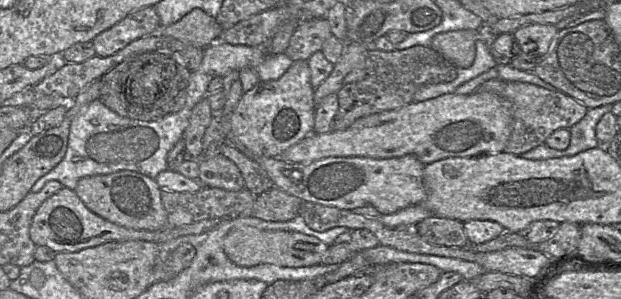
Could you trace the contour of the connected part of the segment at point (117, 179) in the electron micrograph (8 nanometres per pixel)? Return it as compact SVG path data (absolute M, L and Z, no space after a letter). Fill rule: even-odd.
M122 170L108 175L83 177L74 191L90 211L117 225L148 231L168 228L166 211L160 198L161 188L155 179L138 172Z

